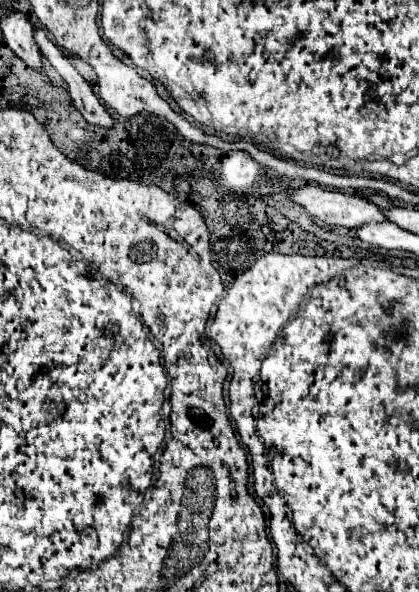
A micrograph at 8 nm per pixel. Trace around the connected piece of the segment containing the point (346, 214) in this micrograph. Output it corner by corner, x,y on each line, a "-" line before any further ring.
303,186
289,192
289,198
301,204
311,216
329,224
361,228
371,222
389,222
381,208
361,196
325,190
321,186

